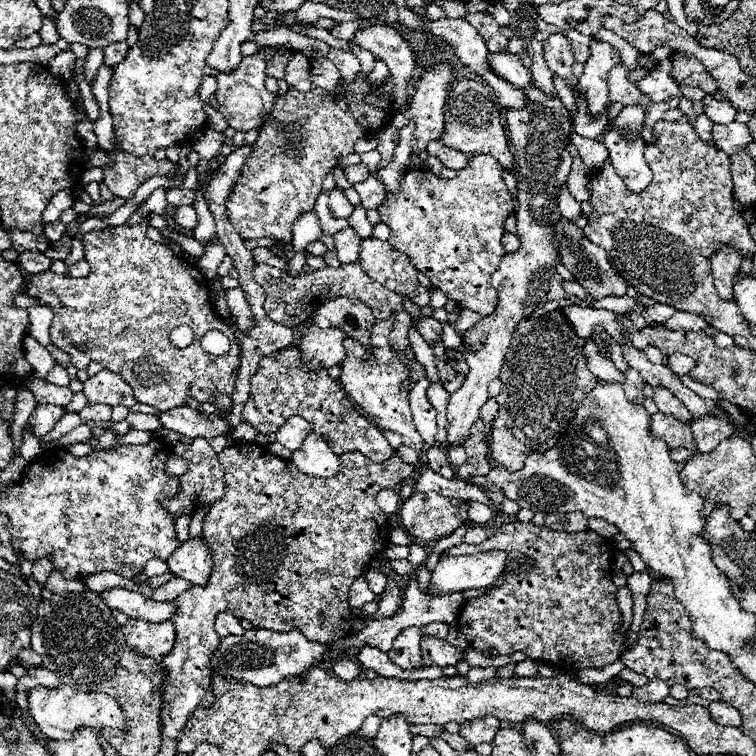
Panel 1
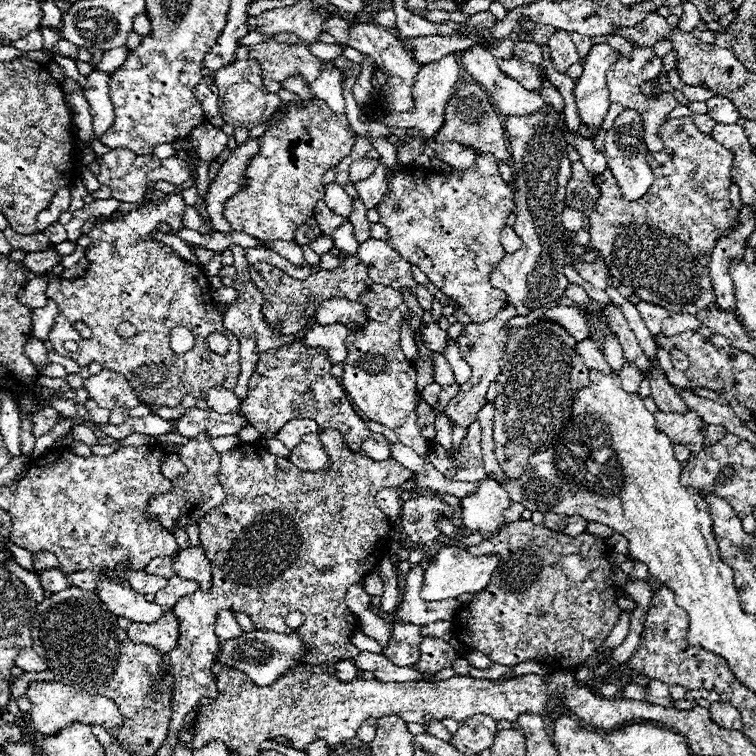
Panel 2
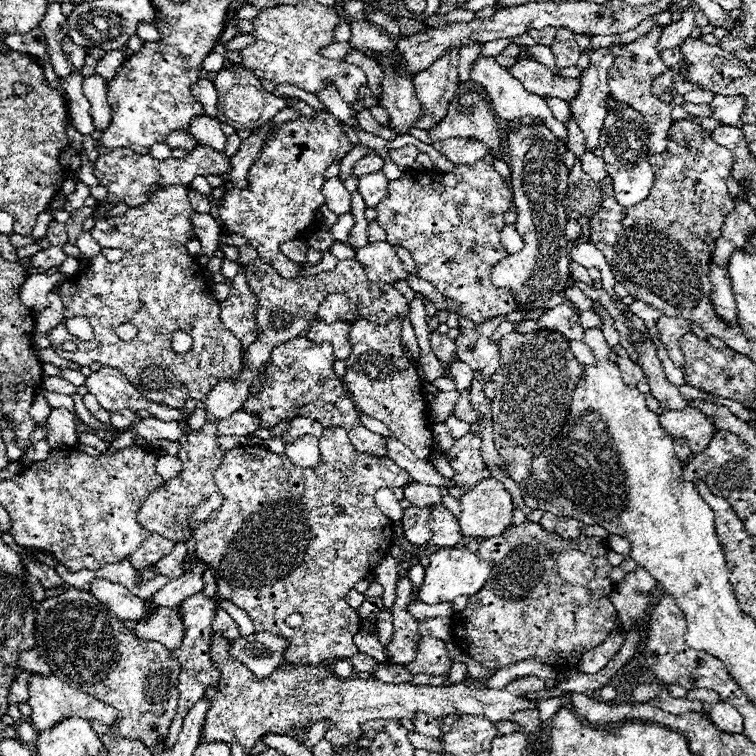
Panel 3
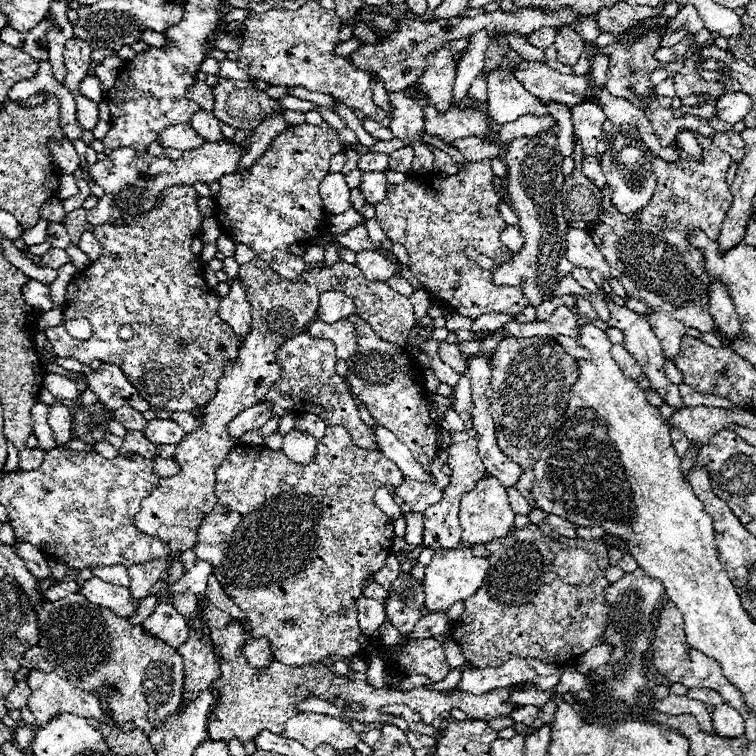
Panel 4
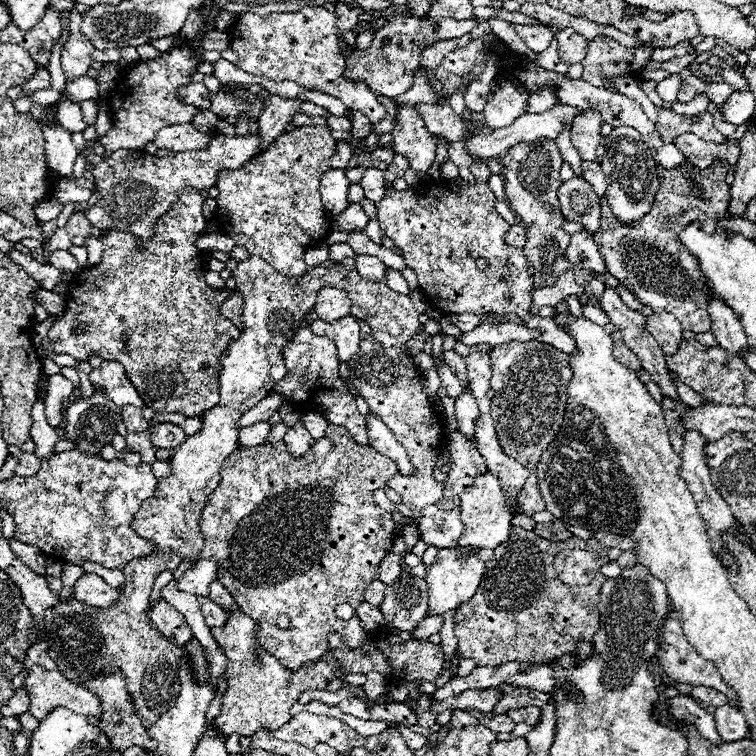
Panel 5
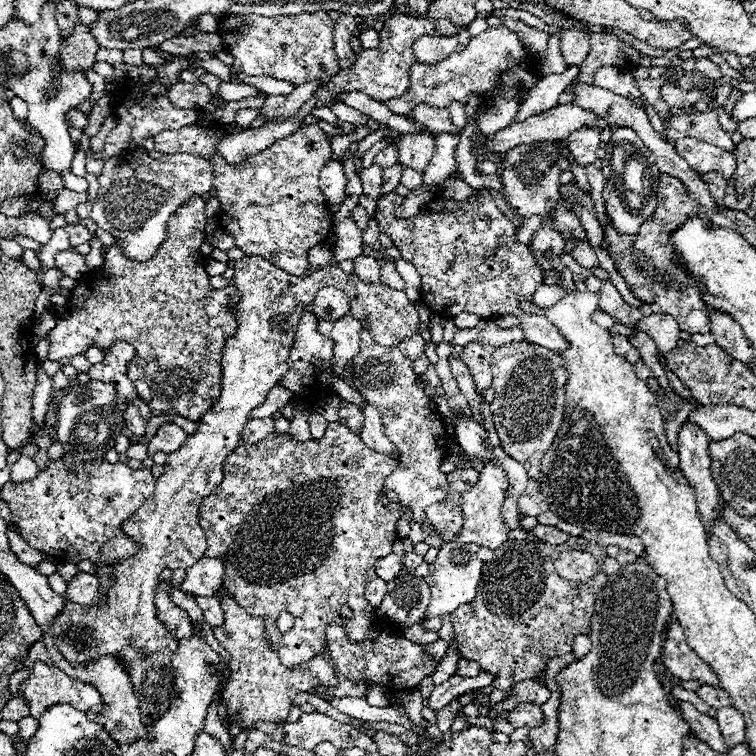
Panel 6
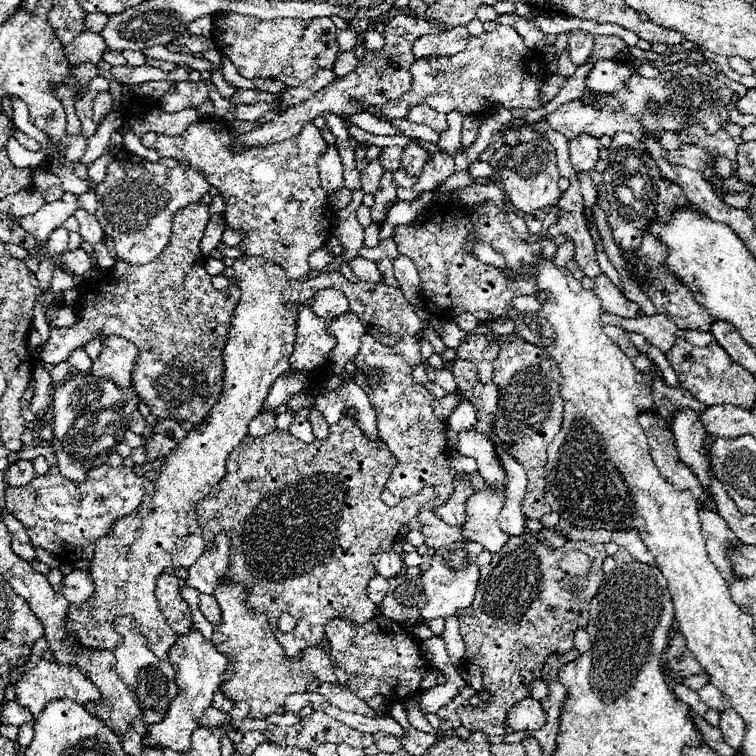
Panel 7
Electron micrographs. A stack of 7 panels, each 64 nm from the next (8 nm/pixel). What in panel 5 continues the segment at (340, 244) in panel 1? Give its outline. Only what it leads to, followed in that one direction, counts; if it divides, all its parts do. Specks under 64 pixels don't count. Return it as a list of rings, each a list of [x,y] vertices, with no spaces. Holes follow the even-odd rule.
[[[350,204],[342,214],[332,216],[330,228],[332,230],[362,230],[368,224],[368,216],[364,214],[360,204]]]

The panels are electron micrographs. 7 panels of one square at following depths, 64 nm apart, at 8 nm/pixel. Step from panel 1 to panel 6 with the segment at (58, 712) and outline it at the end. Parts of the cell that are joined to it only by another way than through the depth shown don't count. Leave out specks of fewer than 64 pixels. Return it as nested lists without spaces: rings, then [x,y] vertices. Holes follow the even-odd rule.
[[[36,664],[34,670],[30,670],[30,676],[26,678],[26,682],[22,682],[20,692],[26,696],[28,706],[30,706],[30,716],[36,718],[36,720],[40,720],[42,714],[54,704],[70,704],[70,706],[74,706],[76,710],[82,710],[82,712],[88,712],[88,710],[100,712],[102,710],[102,698],[100,698],[98,690],[94,686],[82,684],[82,682],[70,678],[60,668],[50,668],[46,664]]]

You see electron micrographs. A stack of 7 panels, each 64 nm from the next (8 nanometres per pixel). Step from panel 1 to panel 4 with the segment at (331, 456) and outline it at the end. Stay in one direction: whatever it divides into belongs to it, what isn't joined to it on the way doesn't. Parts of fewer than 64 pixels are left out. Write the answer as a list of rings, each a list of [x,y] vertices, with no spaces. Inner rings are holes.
[[[288,432],[284,436],[284,454],[296,464],[310,464],[316,456],[316,438],[302,432]]]

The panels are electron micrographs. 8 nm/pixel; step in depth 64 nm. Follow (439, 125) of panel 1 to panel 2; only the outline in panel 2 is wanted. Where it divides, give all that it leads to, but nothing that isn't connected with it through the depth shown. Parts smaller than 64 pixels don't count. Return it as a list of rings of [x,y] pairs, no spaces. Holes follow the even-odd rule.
[[[448,54],[436,62],[424,64],[418,72],[418,76],[414,78],[412,84],[412,98],[414,98],[414,110],[410,112],[402,112],[402,114],[394,114],[394,118],[384,118],[382,124],[390,126],[390,128],[414,128],[418,132],[422,132],[424,138],[414,138],[410,144],[416,148],[422,148],[430,138],[434,138],[438,134],[438,130],[444,124],[444,106],[450,100],[450,96],[456,90],[456,82],[458,82],[458,60],[454,54]]]

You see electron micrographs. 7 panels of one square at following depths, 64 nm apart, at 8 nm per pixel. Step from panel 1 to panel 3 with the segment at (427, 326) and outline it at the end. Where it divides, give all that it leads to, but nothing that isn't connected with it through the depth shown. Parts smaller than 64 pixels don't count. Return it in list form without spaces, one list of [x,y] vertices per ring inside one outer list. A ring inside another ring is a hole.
[[[436,330],[430,332],[430,348],[438,356],[438,360],[442,360],[446,364],[452,362],[452,356],[456,352],[456,344],[446,334],[440,334]]]

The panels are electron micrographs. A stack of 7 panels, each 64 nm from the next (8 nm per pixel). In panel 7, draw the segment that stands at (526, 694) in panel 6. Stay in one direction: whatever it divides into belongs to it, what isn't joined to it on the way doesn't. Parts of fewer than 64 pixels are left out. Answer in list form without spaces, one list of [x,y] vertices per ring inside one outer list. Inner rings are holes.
[[[534,680],[534,682],[528,684],[528,696],[540,702],[540,700],[544,700],[548,696],[548,686],[544,682],[536,682]]]

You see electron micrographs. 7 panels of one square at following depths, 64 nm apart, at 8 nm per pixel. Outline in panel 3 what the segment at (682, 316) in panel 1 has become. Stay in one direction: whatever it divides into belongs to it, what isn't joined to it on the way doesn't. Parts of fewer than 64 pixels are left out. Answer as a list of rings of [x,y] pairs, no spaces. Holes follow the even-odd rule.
[[[662,316],[658,320],[658,330],[660,330],[660,340],[668,350],[668,356],[672,358],[672,362],[676,366],[684,366],[684,356],[680,352],[678,346],[678,338],[686,332],[690,332],[694,328],[692,320],[684,320],[684,318],[672,318],[672,316]]]

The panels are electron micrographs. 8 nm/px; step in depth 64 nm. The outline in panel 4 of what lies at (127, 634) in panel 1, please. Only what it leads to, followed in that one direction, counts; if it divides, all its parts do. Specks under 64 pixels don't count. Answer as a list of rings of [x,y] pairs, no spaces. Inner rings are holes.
[[[158,604],[156,610],[142,622],[142,628],[154,638],[166,642],[170,648],[178,648],[188,638],[188,624],[174,606]]]

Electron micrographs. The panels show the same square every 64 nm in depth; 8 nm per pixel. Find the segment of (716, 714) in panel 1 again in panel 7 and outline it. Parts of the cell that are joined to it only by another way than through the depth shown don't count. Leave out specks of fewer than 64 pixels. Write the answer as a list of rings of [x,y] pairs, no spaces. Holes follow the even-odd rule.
[[[732,708],[730,710],[722,710],[720,712],[720,730],[722,730],[722,736],[724,736],[728,746],[732,746],[734,750],[742,746],[744,720],[740,718],[738,712],[734,712]]]

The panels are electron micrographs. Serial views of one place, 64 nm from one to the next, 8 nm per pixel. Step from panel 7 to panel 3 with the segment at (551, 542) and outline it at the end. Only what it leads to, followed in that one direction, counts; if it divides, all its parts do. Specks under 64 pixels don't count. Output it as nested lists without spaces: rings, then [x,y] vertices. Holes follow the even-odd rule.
[[[546,512],[540,520],[542,528],[544,530],[550,530],[550,532],[556,532],[558,536],[562,538],[578,538],[582,534],[582,528],[584,524],[576,518],[568,518],[568,516],[554,516],[550,512]]]

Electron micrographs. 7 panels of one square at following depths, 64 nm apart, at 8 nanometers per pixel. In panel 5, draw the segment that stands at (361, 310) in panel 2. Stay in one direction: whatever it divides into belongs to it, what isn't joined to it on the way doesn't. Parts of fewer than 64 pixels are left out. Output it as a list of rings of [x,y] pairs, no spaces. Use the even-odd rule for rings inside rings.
[[[324,288],[318,292],[314,314],[324,322],[334,322],[350,314],[350,298],[344,290]]]

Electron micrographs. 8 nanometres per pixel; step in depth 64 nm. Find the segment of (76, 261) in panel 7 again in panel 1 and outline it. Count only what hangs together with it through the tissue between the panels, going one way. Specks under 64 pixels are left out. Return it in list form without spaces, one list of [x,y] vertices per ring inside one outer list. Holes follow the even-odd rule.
[[[20,252],[18,258],[16,258],[16,264],[22,266],[22,270],[30,272],[30,274],[36,274],[36,272],[42,272],[42,270],[48,270],[52,260],[46,258],[44,254],[30,254],[30,252]]]

